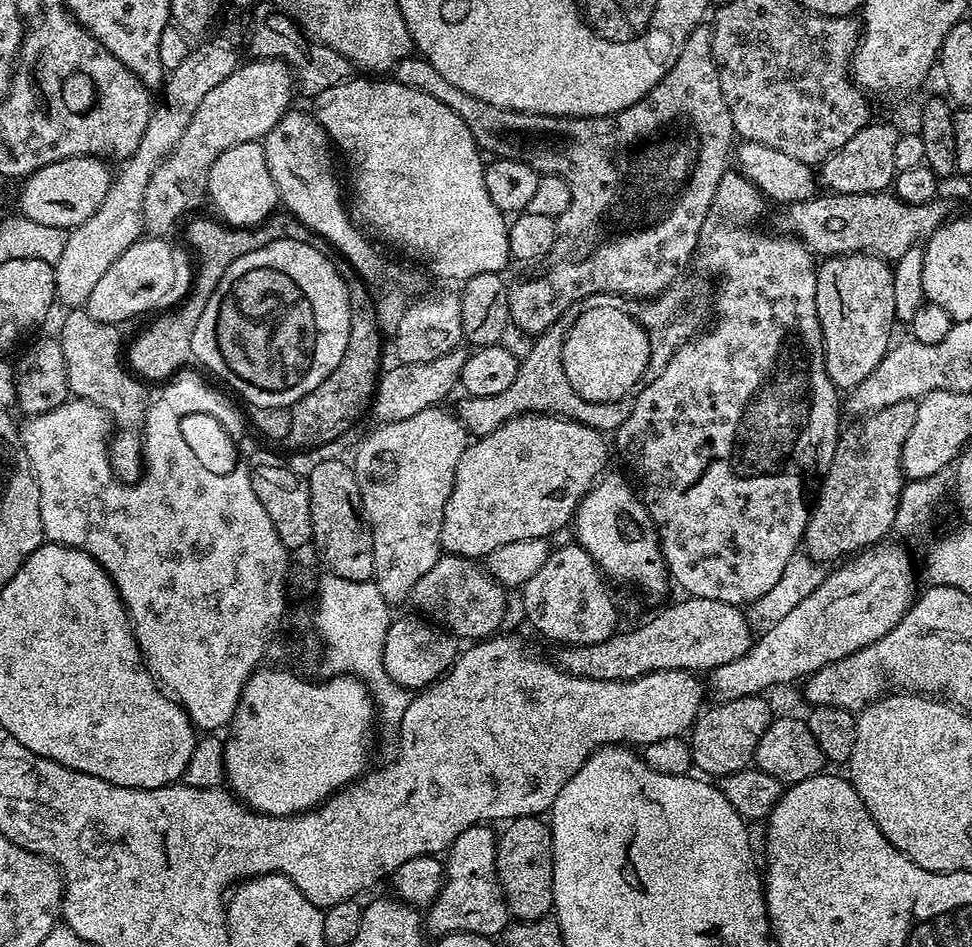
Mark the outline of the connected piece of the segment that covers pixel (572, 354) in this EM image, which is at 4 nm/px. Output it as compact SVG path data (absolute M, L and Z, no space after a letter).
M592 306L577 315L564 340L563 372L570 386L573 386L575 392L587 401L623 400L641 383L640 378L643 375L645 377L649 354L648 334L633 315L631 317L614 306Z

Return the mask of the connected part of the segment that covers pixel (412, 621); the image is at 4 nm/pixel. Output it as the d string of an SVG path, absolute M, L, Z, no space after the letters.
M397 615L386 630L384 669L398 686L409 690L423 690L451 668L458 655L458 640L452 633L433 626L419 615L411 615Z

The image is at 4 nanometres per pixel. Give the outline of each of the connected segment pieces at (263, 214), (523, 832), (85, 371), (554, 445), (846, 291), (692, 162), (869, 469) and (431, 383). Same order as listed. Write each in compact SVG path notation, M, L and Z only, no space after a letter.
M263 143L235 144L226 150L226 154L210 166L206 196L210 204L212 200L213 206L221 212L219 215L232 226L255 226L273 215L278 208L278 197L274 178L270 178L270 166L266 166Z
M519 816L517 820L503 825L504 833L499 833L496 841L496 873L500 888L504 892L504 901L508 907L509 917L517 921L537 920L553 911L554 902L554 858L552 857L552 830L543 824L540 816Z
M74 308L63 314L65 316L60 324L58 339L68 367L68 391L73 397L94 402L108 413L116 427L108 446L110 466L119 480L134 484L145 471L141 429L150 403L150 396L144 389L145 381L125 367L122 344L120 348L121 329L117 325L90 318L84 308Z
M530 412L526 416L515 416L512 420L507 420L505 424L502 426L498 426L498 430L494 430L490 434L486 434L485 436L473 439L471 443L469 443L468 449L464 451L462 454L462 458L458 462L458 470L454 474L454 486L450 490L450 498L446 502L446 510L442 514L442 530L440 531L440 547L443 549L445 553L449 556L465 556L467 560L475 560L479 561L481 558L487 558L489 554L491 554L494 550L498 550L498 546L506 546L506 542L519 542L522 538L552 538L552 535L555 534L559 528L564 528L573 523L576 508L582 502L582 498L591 490L593 484L596 483L597 480L600 479L601 476L605 475L606 469L604 468L608 464L608 448L610 452L610 444L606 441L605 433L599 432L598 430L594 430L590 426L582 426L578 422L574 422L573 420L567 420L564 416L549 416L543 412Z
M848 252L844 256L830 256L816 269L816 309L824 339L824 365L826 374L830 374L837 389L851 390L866 378L870 378L870 374L878 366L878 362L882 362L893 343L892 324L895 325L897 319L894 310L892 270L893 265L889 261L867 252Z
M701 22L690 34L690 38L686 38L686 42L682 46L682 54L678 54L678 62L674 62L674 66L670 66L670 70L662 78L662 82L658 82L658 86L654 86L654 90L650 90L638 102L634 102L634 106L626 106L626 110L618 110L609 116L547 116L546 114L506 110L502 106L490 106L490 102L482 102L482 98L474 98L474 94L466 94L466 90L458 90L458 86L446 82L446 78L442 78L442 74L438 74L438 70L434 70L434 66L430 66L430 62L419 54L402 58L402 62L398 62L395 66L394 78L402 86L410 86L410 90L422 90L422 94L430 94L430 98L438 98L438 102L450 106L450 110L454 110L454 114L458 114L458 118L462 118L462 122L466 122L466 130L470 130L481 153L502 160L526 162L534 171L545 176L562 178L566 182L566 186L570 186L570 206L566 210L566 214L562 214L556 221L556 237L554 246L550 246L550 254L546 254L539 260L533 267L536 269L525 280L518 281L516 285L513 283L509 287L508 314L515 327L517 324L524 332L542 333L564 312L569 311L575 300L584 300L587 296L598 295L599 292L613 292L616 296L640 296L639 298L658 296L678 279L683 273L680 271L687 264L693 263L696 245L700 243L702 222L714 200L714 190L718 186L722 174L729 167L730 153L734 148L732 119L730 110L722 98L722 82L718 82L718 66L714 62L712 53L712 30L707 23Z
M917 401L894 402L894 406L886 406L869 416L857 419L843 429L840 440L834 450L834 462L826 470L820 481L818 495L810 508L808 525L802 541L803 551L810 559L817 562L851 557L853 554L881 543L884 536L896 527L896 515L900 505L900 495L904 492L906 477L902 467L902 450L906 446L906 438L910 438L910 429L914 426L914 417L918 415Z
M461 346L442 354L442 358L434 358L434 362L410 362L409 364L396 362L393 363L393 368L385 367L381 371L379 380L376 381L376 395L370 409L371 415L376 415L380 424L389 424L390 422L402 422L402 418L414 418L414 414L422 414L422 410L443 405L444 399L452 391L457 391L462 366L466 366L468 354L469 349Z

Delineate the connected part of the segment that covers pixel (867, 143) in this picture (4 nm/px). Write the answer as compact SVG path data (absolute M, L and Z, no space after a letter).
M870 122L846 146L834 150L819 165L818 176L829 193L832 194L870 194L883 192L893 187L897 170L894 166L894 145L897 144L900 132L892 124Z

